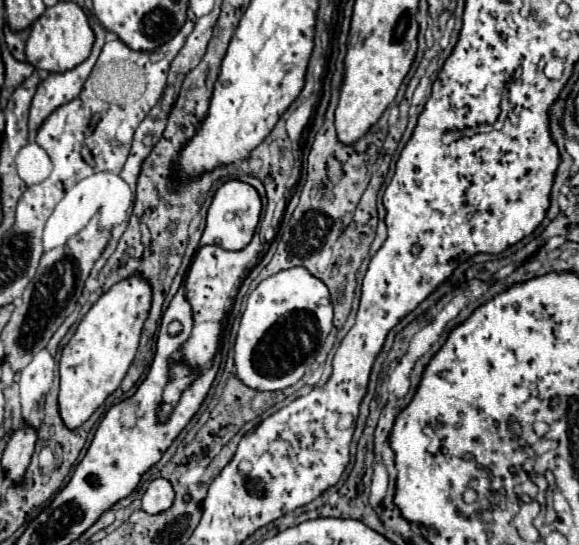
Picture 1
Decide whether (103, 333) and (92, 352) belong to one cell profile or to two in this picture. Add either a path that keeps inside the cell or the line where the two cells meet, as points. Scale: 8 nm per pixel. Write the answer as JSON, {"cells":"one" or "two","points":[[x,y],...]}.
{"cells":"one","points":[[107,346]]}

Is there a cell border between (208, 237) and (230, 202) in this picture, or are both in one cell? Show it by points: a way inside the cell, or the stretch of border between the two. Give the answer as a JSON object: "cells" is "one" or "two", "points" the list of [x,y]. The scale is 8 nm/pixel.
{"cells":"one","points":[[218,218]]}

